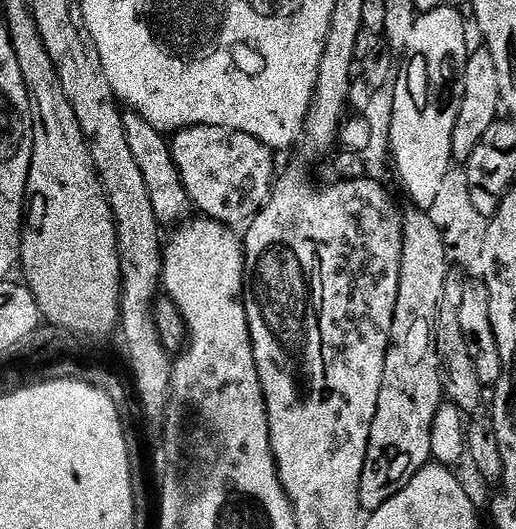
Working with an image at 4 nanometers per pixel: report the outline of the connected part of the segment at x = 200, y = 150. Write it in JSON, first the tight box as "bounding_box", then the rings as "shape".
{"bounding_box":[170,125,274,227],"shape":[[[188,125],[171,134],[170,148],[188,200],[203,216],[236,227],[251,219],[267,201],[274,181],[274,153],[254,135],[221,125]]]}

